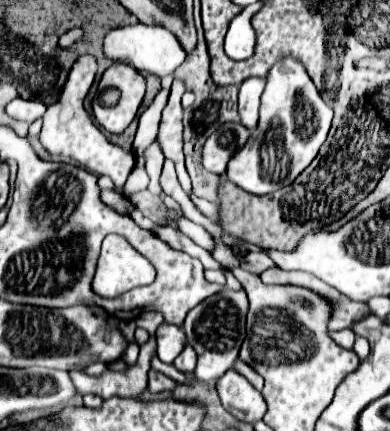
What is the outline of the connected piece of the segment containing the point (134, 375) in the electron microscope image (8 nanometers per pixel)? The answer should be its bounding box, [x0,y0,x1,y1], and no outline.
[70,335,156,399]

